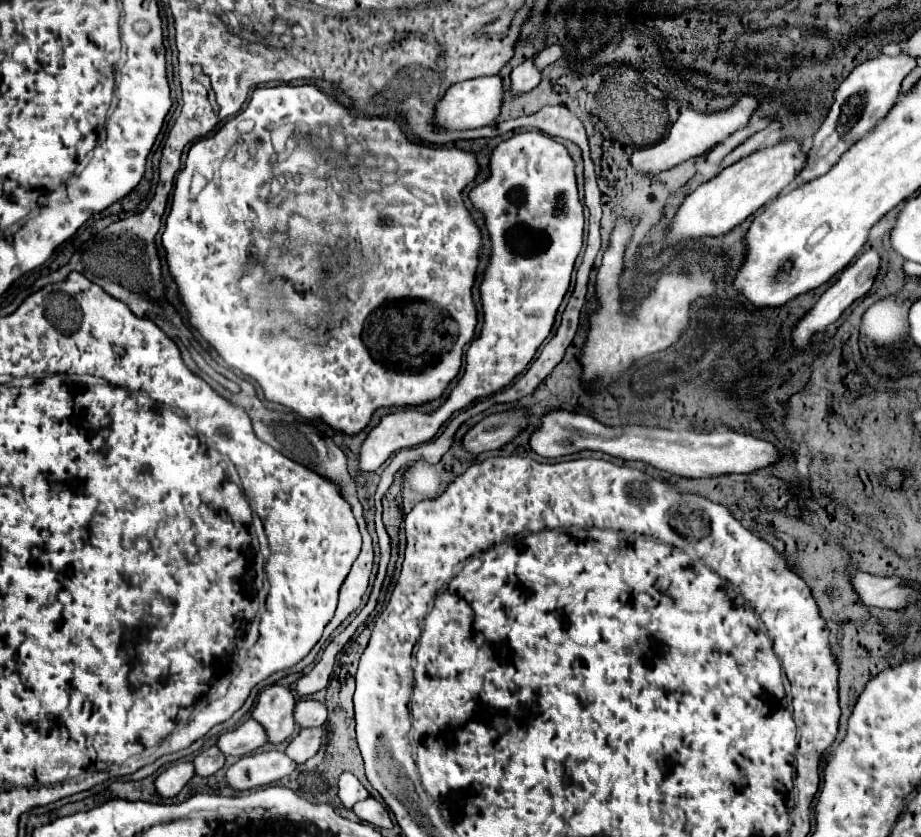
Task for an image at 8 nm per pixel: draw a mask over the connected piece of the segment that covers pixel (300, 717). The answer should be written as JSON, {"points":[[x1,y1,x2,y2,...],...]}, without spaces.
{"points":[[302,699,296,705,296,725,298,727,322,727,326,723,326,705,316,699]]}

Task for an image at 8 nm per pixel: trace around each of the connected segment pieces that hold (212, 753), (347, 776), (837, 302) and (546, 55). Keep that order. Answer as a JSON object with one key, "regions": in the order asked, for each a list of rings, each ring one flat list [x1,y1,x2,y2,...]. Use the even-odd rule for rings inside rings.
{"regions":[[[212,745,194,759,194,765,196,765,196,775,208,777,208,775,214,775,224,765,224,755,216,745]],[[344,771,340,775,340,781,338,781,338,795,344,803,346,809,352,809,352,805,356,801,362,801,368,797,368,791,364,789,364,785,358,781,358,777,350,771]],[[866,249,864,253,860,253,858,259,852,261,852,263,838,275,836,283,828,287,828,291,820,297,820,301,816,303,816,307,814,307,812,311,808,311,806,317,796,325,796,329,794,329,794,333,792,333,792,335,794,335,794,347,796,347,796,349,802,349,802,347,810,345,810,339,812,339,814,333,824,331,830,323,834,323,834,321,842,315,842,311,844,311,846,307,850,307,856,299,864,297,864,295,872,289,878,271,880,271,880,255,878,255,878,251]],[[550,45,550,47,542,49,542,51,538,53,538,57,536,57,538,69,544,69,546,65,558,61,558,59,562,57,562,53,564,53,564,47,562,47,562,45]]]}

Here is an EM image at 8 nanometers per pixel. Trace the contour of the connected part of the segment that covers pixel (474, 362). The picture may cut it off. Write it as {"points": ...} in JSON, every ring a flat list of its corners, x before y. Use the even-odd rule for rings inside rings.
{"points":[[538,131,518,133,510,137,508,141,500,143,490,157,490,177,476,185,470,191,470,201,474,209,482,211,486,217,486,227,492,237,492,257,490,265,484,273,484,281,480,285,482,295,482,309,484,309,484,325,478,339,474,339,466,351,466,369,460,379,460,383,454,387,446,403,434,411,434,413,422,413,420,409,400,409,394,413,388,413,368,435,368,439,362,445,360,453,360,469,362,471,376,471,382,467,390,455,404,447,416,447,420,443,430,441,440,425,450,419,454,411,460,411,468,407,472,401,480,397,488,397,500,389,504,389,518,373,526,369,526,365,536,355,536,349,544,343,544,339,550,335,556,309,560,307,568,287,570,287,570,275,574,269,574,261,582,249,582,227,584,227,584,215,582,215,582,203,578,197,576,187,576,173,574,173,574,161,568,155,568,149,554,141,552,137,546,137]]}

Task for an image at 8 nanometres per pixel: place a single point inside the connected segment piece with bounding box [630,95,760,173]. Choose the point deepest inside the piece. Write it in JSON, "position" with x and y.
{"position":[694,133]}

